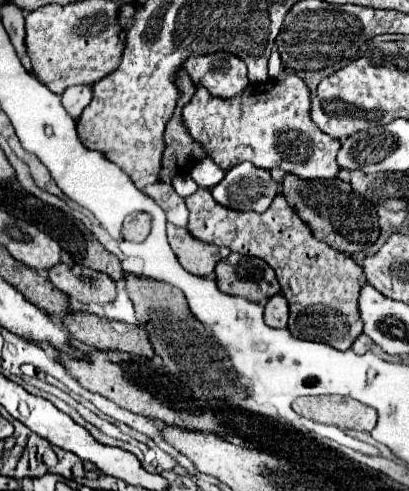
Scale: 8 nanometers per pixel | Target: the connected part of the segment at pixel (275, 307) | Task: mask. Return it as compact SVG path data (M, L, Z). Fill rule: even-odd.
M276 294L268 300L264 310L264 320L270 328L286 328L288 324L288 302L282 294Z

